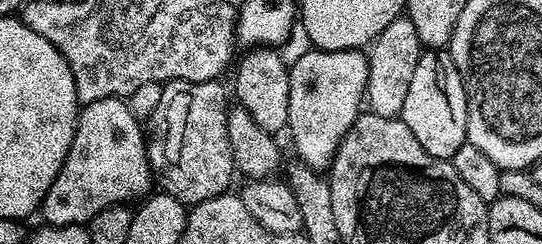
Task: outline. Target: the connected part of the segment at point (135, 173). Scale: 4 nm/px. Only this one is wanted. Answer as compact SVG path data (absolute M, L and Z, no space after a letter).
M110 96L80 107L69 154L57 178L53 178L53 186L49 186L41 205L41 216L47 219L44 221L48 225L57 228L70 224L83 226L110 204L138 201L152 191L148 141L127 104L130 103L126 99Z

